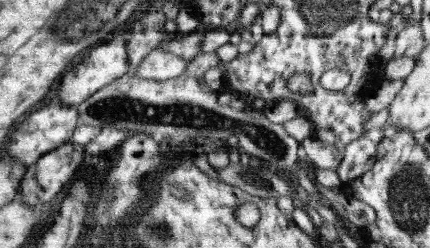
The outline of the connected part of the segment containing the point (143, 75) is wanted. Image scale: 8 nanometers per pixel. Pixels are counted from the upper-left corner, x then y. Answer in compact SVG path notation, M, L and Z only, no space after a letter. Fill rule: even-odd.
M157 47L143 58L137 70L131 70L132 74L140 79L168 81L185 72L185 59Z

